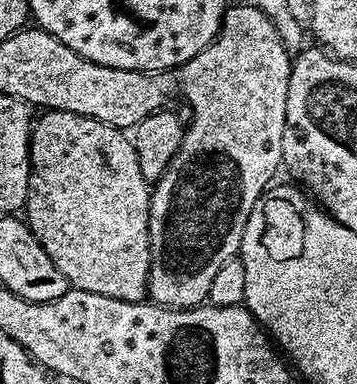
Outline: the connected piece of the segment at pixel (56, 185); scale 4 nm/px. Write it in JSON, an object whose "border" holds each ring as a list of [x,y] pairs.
{"border":[[[49,110],[41,113],[41,118],[35,121],[32,127],[30,139],[30,173],[28,176],[28,200],[26,203],[26,221],[32,230],[33,236],[46,248],[46,256],[54,260],[54,268],[62,272],[69,287],[86,292],[94,292],[98,296],[110,296],[114,300],[126,300],[127,302],[145,301],[148,292],[148,273],[152,271],[152,241],[150,240],[150,200],[152,191],[150,183],[142,176],[142,168],[138,168],[138,152],[136,143],[120,131],[119,125],[111,126],[102,120],[94,120],[86,116],[78,116],[74,112],[62,112],[61,110]]]}

